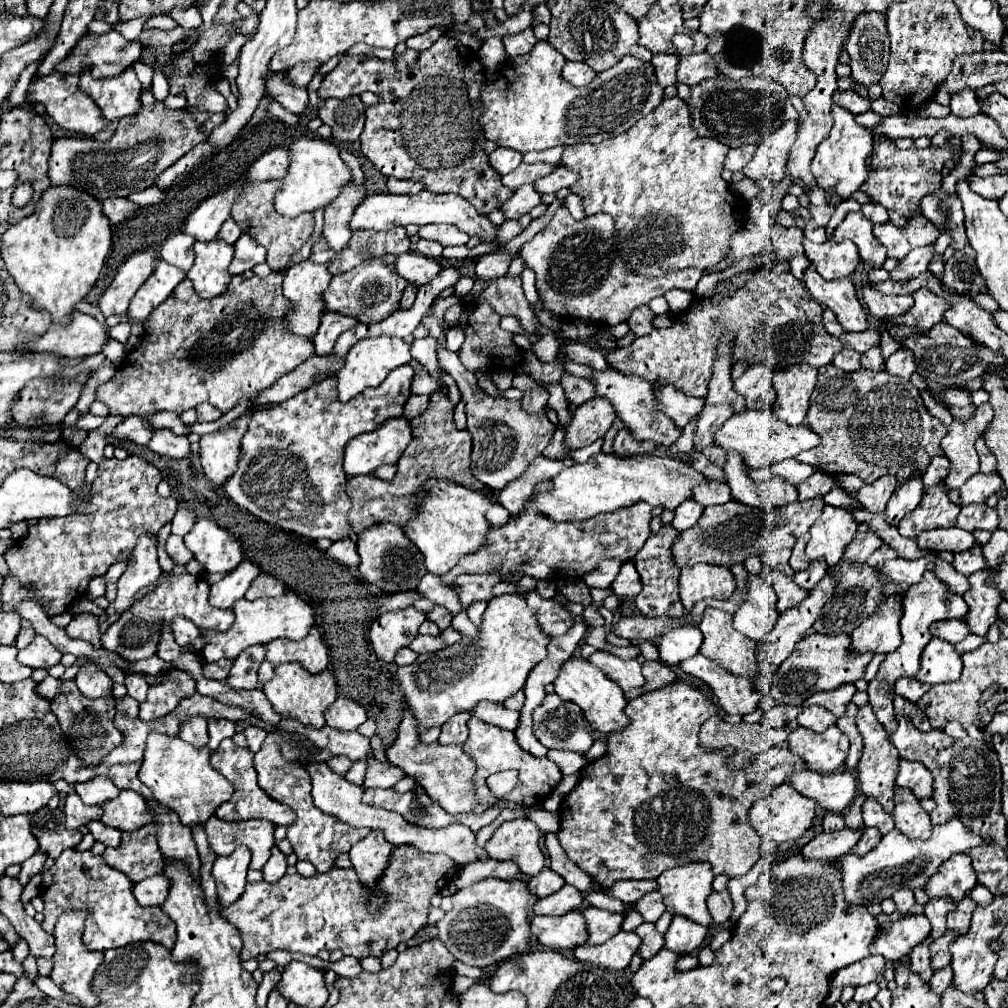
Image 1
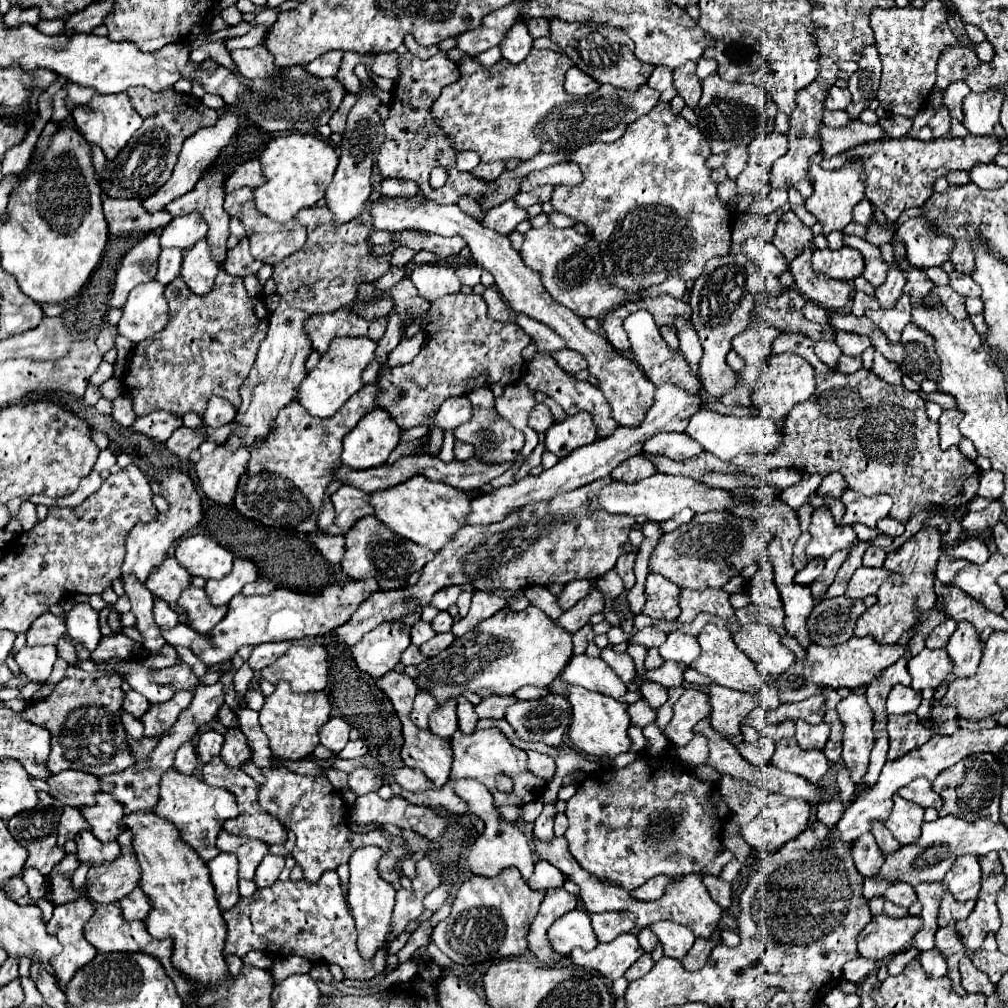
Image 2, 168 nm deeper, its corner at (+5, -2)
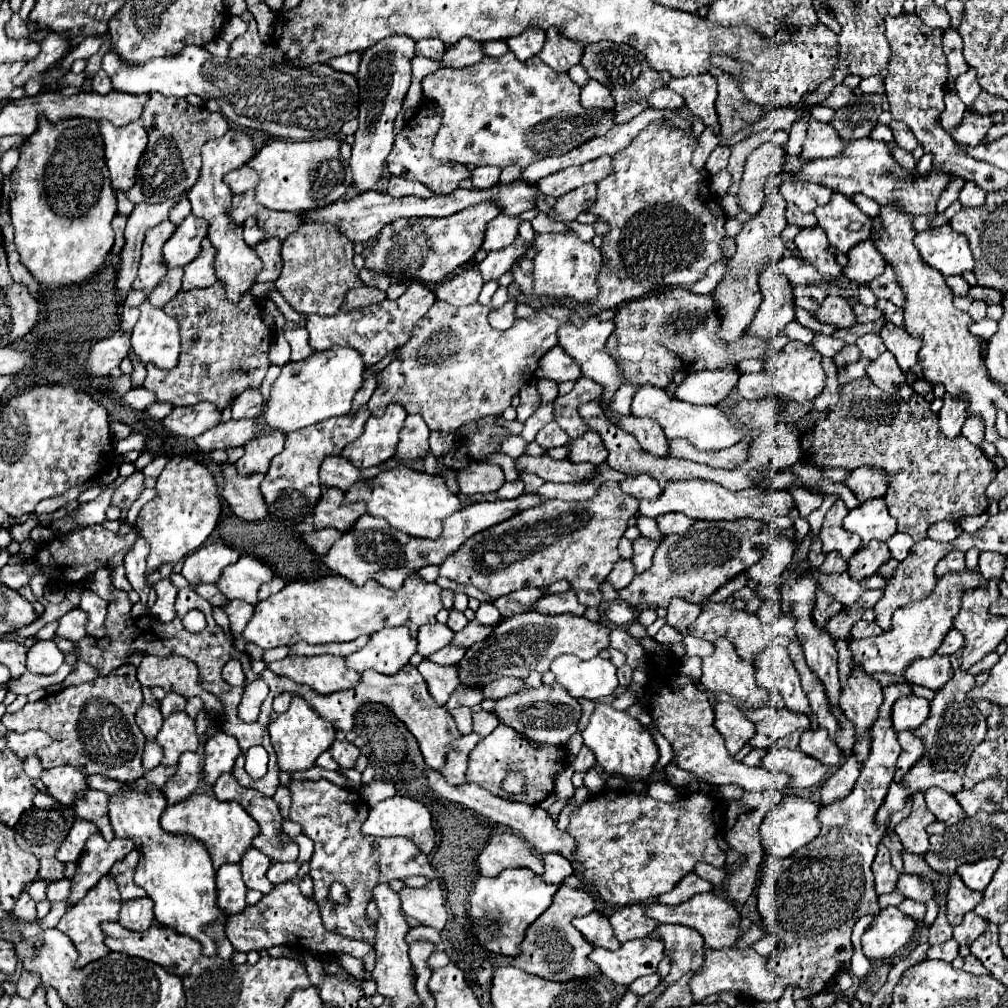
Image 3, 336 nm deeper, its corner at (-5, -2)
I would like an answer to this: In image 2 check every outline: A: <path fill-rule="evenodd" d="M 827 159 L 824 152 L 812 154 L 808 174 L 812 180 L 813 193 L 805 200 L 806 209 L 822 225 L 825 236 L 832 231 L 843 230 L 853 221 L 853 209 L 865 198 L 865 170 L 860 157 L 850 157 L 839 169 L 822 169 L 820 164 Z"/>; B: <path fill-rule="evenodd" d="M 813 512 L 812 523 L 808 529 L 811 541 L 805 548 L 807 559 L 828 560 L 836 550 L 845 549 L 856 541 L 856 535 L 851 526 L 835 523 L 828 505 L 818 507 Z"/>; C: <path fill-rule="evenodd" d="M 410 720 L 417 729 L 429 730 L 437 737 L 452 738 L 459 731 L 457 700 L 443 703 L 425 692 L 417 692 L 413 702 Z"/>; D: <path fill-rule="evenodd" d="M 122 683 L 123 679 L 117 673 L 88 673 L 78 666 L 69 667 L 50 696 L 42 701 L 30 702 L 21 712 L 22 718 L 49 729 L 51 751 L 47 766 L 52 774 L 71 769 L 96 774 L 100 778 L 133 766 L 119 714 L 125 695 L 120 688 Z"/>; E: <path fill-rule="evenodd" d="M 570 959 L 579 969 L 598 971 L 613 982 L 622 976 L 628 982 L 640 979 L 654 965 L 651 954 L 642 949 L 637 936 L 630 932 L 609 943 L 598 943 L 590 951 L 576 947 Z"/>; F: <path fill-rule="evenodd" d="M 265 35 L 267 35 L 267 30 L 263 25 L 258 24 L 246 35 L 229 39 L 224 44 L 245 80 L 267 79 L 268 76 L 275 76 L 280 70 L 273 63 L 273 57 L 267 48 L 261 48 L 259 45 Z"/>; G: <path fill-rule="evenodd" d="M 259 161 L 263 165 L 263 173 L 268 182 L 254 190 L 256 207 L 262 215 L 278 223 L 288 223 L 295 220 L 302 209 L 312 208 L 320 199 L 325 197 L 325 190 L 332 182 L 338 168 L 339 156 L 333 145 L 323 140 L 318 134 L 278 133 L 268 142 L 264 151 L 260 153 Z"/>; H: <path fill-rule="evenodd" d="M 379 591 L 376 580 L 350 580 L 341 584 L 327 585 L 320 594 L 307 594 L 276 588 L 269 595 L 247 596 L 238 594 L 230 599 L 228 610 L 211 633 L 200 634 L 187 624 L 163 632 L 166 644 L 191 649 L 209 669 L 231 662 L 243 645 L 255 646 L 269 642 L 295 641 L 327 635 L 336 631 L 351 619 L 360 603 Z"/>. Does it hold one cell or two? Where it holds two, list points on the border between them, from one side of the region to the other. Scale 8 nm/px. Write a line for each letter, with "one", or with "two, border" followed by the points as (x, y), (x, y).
A: one
B: one
C: two, border (438, 702), (437, 707), (430, 715), (429, 729)
D: one
E: two, border (644, 951), (623, 973), (623, 976)
F: two, border (258, 45), (240, 48), (231, 54)
G: one
H: one

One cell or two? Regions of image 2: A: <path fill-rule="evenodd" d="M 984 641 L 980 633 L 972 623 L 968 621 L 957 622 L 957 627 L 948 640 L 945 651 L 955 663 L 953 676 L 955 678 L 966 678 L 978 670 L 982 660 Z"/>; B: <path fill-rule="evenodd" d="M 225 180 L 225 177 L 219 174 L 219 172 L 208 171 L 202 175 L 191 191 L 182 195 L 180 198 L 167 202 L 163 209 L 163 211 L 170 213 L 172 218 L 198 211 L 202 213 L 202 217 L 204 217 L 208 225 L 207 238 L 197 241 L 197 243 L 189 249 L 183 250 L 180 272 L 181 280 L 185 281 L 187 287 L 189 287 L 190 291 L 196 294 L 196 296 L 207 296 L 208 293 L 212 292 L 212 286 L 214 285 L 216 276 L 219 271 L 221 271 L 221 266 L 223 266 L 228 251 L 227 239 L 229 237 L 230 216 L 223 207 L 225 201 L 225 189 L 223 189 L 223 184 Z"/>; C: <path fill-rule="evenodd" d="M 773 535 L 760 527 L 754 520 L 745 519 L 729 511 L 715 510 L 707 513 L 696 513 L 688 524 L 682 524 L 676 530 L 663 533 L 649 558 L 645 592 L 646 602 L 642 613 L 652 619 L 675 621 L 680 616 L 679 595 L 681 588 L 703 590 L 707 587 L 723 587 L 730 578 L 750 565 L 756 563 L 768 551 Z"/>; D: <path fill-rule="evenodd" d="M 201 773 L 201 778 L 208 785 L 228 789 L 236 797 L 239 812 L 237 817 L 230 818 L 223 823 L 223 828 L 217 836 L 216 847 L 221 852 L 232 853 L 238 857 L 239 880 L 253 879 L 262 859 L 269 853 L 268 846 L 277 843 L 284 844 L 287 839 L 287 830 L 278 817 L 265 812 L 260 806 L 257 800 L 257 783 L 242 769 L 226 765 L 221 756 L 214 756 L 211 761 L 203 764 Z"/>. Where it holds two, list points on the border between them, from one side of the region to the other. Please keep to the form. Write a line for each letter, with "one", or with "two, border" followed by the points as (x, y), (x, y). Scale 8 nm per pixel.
A: one
B: two, border (207, 238), (211, 254), (221, 265)
C: two, border (649, 570), (660, 572), (681, 587)
D: two, border (222, 828), (232, 833), (258, 837), (268, 845)

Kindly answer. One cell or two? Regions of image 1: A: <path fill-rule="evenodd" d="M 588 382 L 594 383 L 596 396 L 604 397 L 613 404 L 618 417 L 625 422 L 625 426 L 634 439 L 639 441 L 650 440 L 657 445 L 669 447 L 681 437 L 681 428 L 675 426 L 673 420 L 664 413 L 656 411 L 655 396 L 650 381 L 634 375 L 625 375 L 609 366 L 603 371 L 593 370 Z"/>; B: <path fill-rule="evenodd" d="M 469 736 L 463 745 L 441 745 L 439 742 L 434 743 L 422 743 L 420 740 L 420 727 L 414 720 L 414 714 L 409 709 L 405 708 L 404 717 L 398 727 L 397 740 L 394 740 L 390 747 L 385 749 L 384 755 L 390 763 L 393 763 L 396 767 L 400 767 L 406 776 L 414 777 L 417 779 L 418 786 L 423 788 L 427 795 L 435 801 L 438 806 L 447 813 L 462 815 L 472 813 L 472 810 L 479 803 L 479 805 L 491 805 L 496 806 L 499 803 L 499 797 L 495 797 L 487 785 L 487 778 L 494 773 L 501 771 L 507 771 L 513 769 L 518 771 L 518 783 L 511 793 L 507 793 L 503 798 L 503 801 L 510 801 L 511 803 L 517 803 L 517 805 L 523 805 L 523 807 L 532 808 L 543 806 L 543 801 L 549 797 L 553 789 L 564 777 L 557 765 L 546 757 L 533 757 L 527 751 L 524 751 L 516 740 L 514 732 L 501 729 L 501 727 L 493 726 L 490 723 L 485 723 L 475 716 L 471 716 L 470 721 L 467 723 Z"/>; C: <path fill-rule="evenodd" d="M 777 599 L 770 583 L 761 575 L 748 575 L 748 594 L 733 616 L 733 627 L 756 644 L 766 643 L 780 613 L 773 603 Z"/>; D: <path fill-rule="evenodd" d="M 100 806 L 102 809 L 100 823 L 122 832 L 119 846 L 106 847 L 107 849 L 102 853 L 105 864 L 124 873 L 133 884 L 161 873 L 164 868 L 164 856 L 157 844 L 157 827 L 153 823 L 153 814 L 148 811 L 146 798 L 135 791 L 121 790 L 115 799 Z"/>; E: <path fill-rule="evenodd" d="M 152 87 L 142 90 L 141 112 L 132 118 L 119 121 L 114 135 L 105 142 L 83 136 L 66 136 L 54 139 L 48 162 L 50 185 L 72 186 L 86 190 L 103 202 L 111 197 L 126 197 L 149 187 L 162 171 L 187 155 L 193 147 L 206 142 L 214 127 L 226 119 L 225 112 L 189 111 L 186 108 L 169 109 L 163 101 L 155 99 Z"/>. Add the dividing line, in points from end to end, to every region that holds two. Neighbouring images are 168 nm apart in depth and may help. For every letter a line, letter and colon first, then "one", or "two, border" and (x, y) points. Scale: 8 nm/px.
A: one
B: two, border (462, 745), (462, 749), (475, 767), (472, 780), (477, 803)
C: one
D: two, border (152, 822), (148, 822), (131, 832), (122, 832)
E: one

